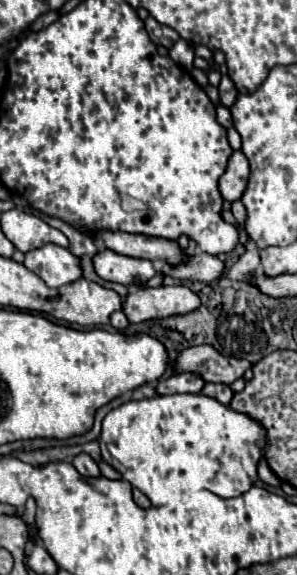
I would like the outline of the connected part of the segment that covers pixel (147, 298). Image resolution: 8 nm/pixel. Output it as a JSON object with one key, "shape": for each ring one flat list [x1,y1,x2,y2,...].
{"shape":[[183,285,157,287,157,289,135,289,123,301,123,313,131,323,149,319,163,319,169,315,191,313,201,305,199,297]]}

